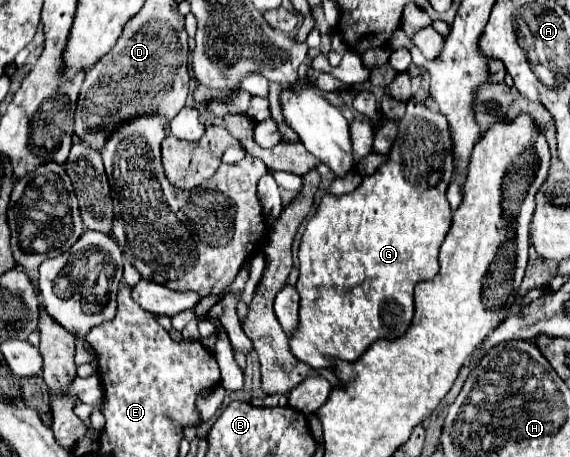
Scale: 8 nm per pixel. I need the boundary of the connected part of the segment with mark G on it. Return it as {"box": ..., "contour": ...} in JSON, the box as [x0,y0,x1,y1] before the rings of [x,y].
{"box":[290,100,454,370],"contour":[[[410,100],[404,118],[398,120],[398,136],[392,144],[388,160],[372,176],[366,176],[362,180],[360,188],[356,188],[352,194],[346,194],[346,196],[340,196],[340,198],[336,198],[332,194],[326,194],[322,198],[322,202],[318,204],[316,214],[306,224],[306,232],[302,236],[302,244],[300,244],[300,252],[298,252],[300,278],[296,282],[296,290],[300,294],[300,322],[296,326],[296,334],[292,334],[292,338],[290,338],[290,352],[294,354],[296,360],[306,362],[308,366],[312,366],[316,370],[326,368],[326,358],[356,362],[376,340],[396,340],[396,338],[404,336],[404,332],[410,328],[412,318],[414,318],[414,300],[412,300],[414,286],[422,280],[434,278],[440,270],[438,250],[440,250],[440,244],[444,242],[444,238],[450,230],[450,224],[452,224],[452,210],[450,210],[450,204],[446,200],[446,188],[450,184],[452,172],[454,172],[454,156],[452,156],[452,140],[450,140],[446,118],[438,112],[428,110],[422,102],[414,104],[414,100]]]}

